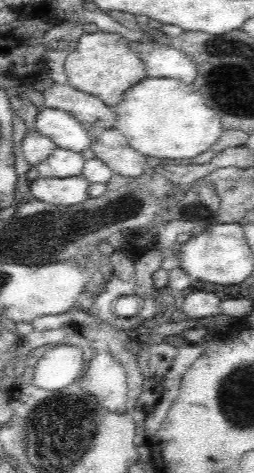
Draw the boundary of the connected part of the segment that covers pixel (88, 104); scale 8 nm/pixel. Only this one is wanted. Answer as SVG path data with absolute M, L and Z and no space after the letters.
M54 83L43 93L45 106L72 114L80 123L94 125L94 129L110 129L116 126L116 114L98 96L72 88L68 83Z

